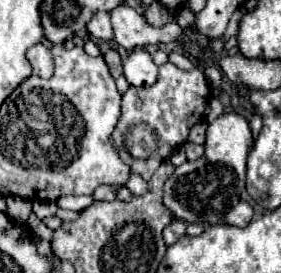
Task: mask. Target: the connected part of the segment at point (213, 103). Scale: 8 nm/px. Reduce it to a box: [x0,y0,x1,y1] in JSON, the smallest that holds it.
[206,97,224,123]

